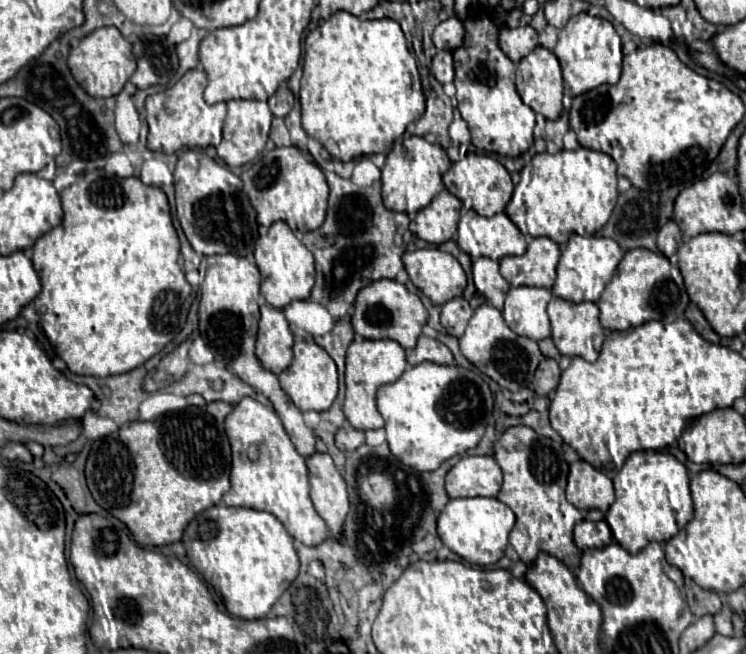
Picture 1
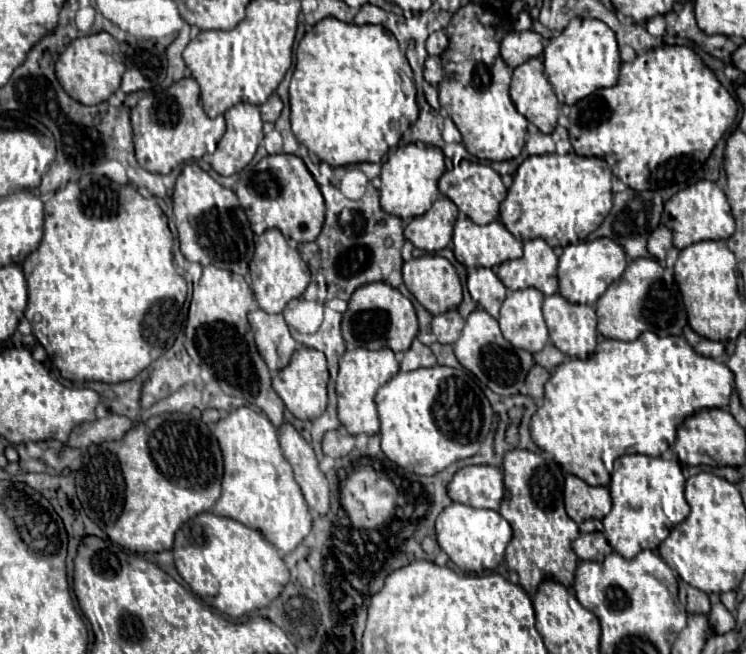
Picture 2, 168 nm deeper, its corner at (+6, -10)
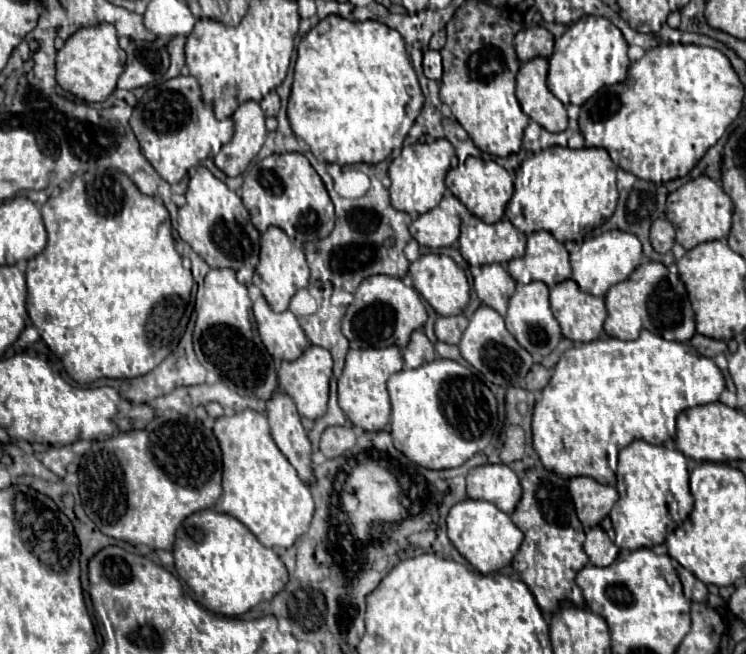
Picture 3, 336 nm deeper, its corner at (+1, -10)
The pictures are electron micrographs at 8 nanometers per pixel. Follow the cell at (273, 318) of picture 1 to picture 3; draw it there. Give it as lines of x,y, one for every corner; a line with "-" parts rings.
264,296
254,302
254,316
260,338
274,358
292,362
310,346
298,318
290,310
274,312

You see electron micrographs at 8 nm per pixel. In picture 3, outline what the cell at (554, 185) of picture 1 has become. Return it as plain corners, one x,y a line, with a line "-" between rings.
552,146
530,156
520,164
514,180
514,196
506,206
506,218
524,234
546,230
560,242
568,242
568,240
582,242
582,238
590,230
594,230
614,214
616,202
618,202
616,166
604,148
572,150
564,146

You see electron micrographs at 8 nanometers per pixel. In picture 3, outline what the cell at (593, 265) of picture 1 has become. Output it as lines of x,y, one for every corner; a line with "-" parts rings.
608,230
608,232
602,232
600,236
594,236
594,238
588,238
576,252
570,254
570,264
572,264
572,280
578,282
578,286
588,292
588,294
594,294
594,296
604,296
606,290
612,286
612,284
618,284
622,280
626,280
630,276
630,272
642,262
642,244
638,240
636,234
630,234
630,232
622,232
622,230

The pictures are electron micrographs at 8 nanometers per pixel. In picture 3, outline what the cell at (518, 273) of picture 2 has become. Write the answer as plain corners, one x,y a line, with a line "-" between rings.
534,232
528,236
526,254
508,264
508,272
516,282
528,284
534,280
554,288
572,276
568,250
550,232

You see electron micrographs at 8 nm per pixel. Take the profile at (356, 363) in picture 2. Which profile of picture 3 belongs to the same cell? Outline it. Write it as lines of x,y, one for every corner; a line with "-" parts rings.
396,346
348,350
344,372
338,378
338,404
342,406
344,414
356,428
364,428
368,432
378,432
388,424
390,398
388,398
386,382
394,372
400,372
402,368
404,368
404,360

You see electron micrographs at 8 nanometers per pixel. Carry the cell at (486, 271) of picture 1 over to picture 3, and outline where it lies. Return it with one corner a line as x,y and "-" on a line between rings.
502,264
482,266
480,274
474,278
474,290
478,298
502,316
506,314
508,300
514,294
514,286
516,282

